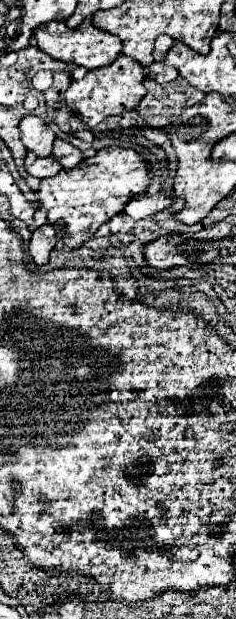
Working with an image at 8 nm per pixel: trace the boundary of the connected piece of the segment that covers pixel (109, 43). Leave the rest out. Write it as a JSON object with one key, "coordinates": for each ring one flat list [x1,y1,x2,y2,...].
{"coordinates":[[89,17,77,29,69,29,65,25,65,21,49,21,43,27,35,27,33,37,35,37,39,49,43,49,53,59,59,59,65,63,75,63,75,65,81,65,85,69,97,69,101,65,109,65,121,53,121,41,115,39,113,35,105,33,103,29,95,27]]}

